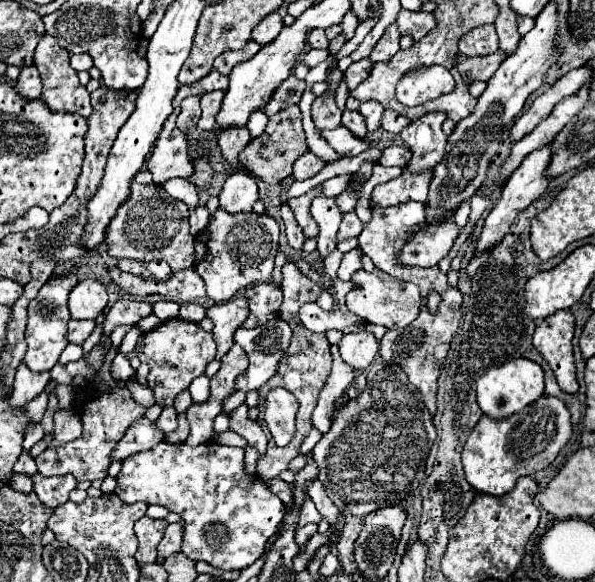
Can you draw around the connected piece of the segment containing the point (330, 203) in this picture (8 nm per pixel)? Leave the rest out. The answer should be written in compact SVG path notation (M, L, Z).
M319 195L311 203L311 215L319 225L317 251L321 253L321 257L325 257L331 253L331 249L335 249L335 235L343 219L343 211L337 207L335 197Z

